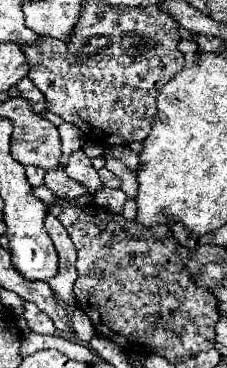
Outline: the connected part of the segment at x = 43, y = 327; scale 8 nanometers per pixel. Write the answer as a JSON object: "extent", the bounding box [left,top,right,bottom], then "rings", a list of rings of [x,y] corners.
{"extent":[23,301,55,335],"rings":[[[31,301],[23,303],[23,317],[27,319],[31,331],[41,333],[41,335],[55,333],[55,325],[49,319],[49,315],[43,315],[43,311],[39,307],[35,307],[35,303],[31,303]]]}

